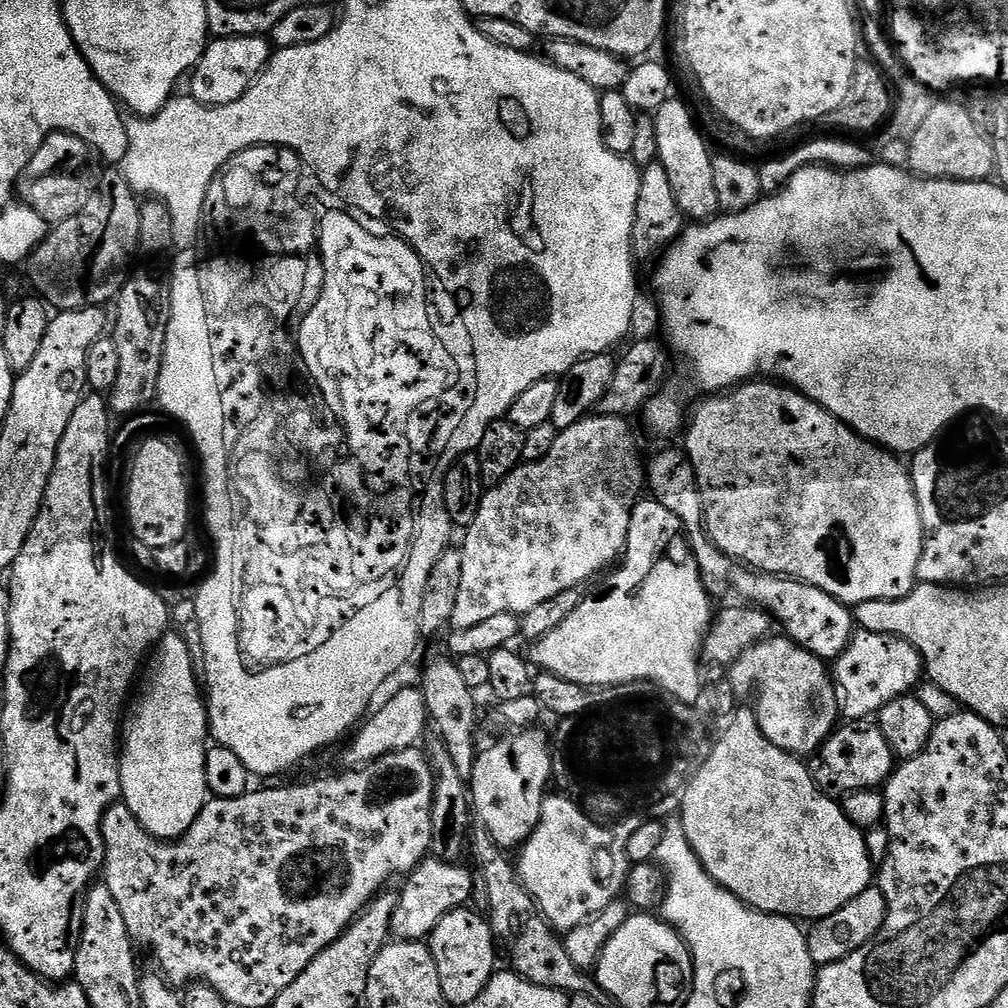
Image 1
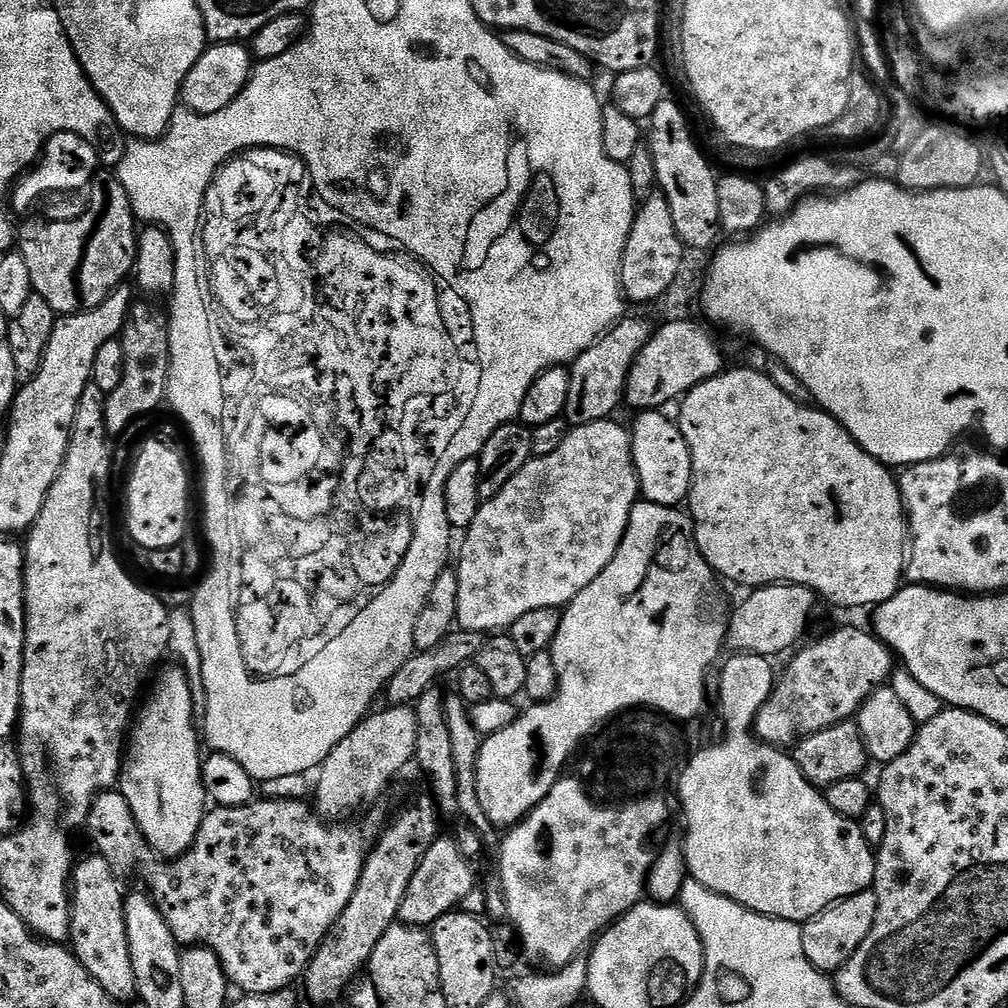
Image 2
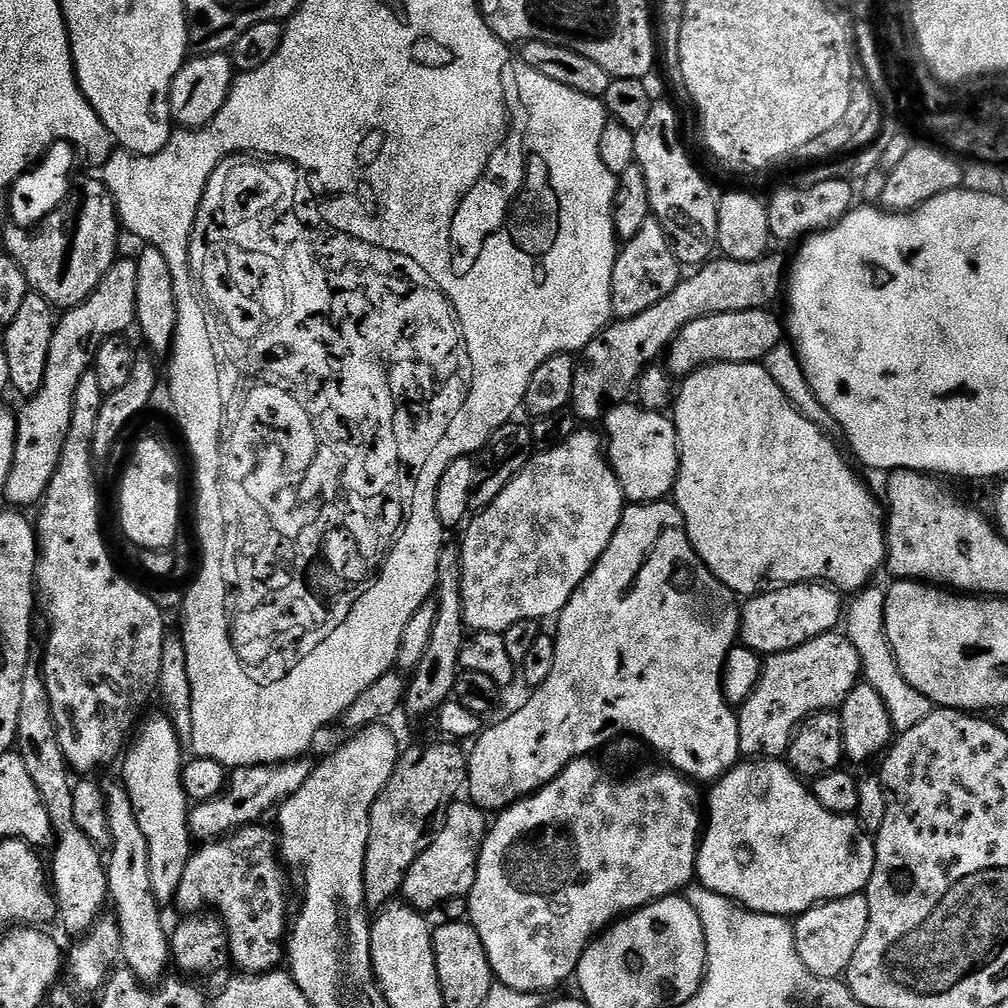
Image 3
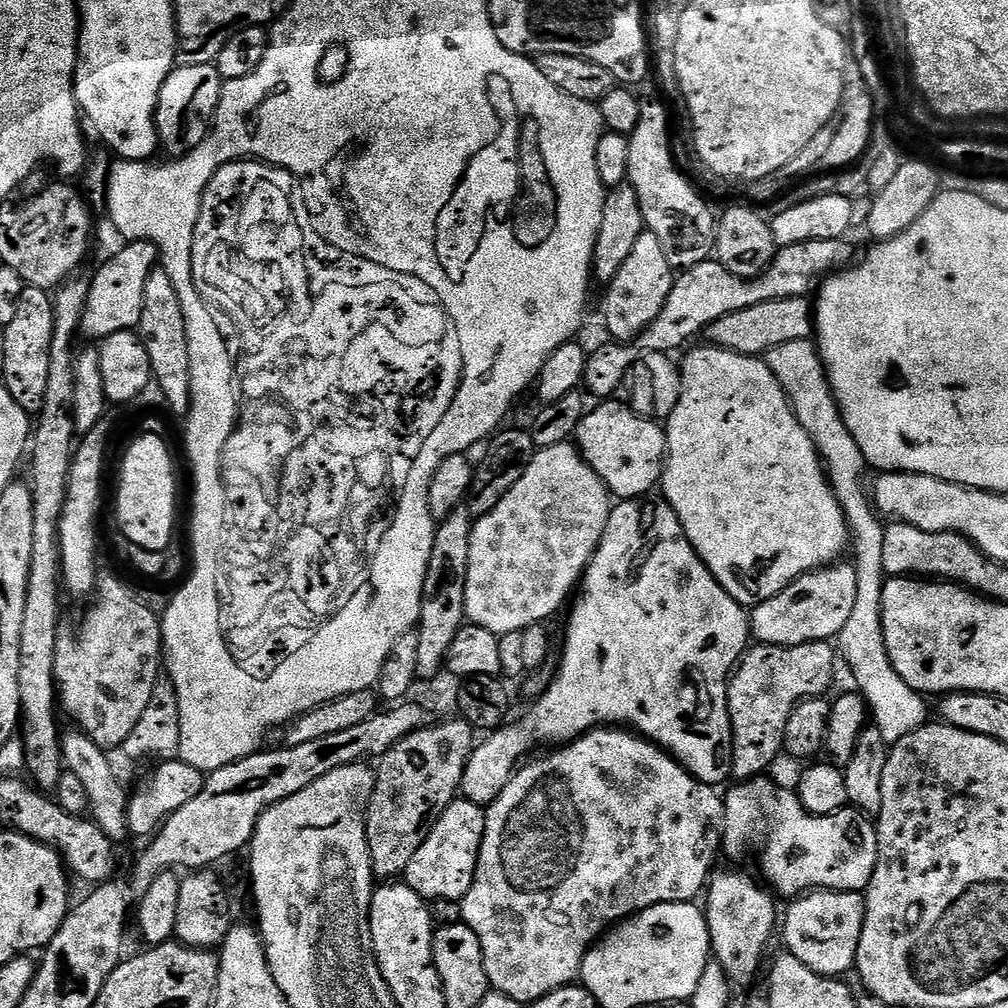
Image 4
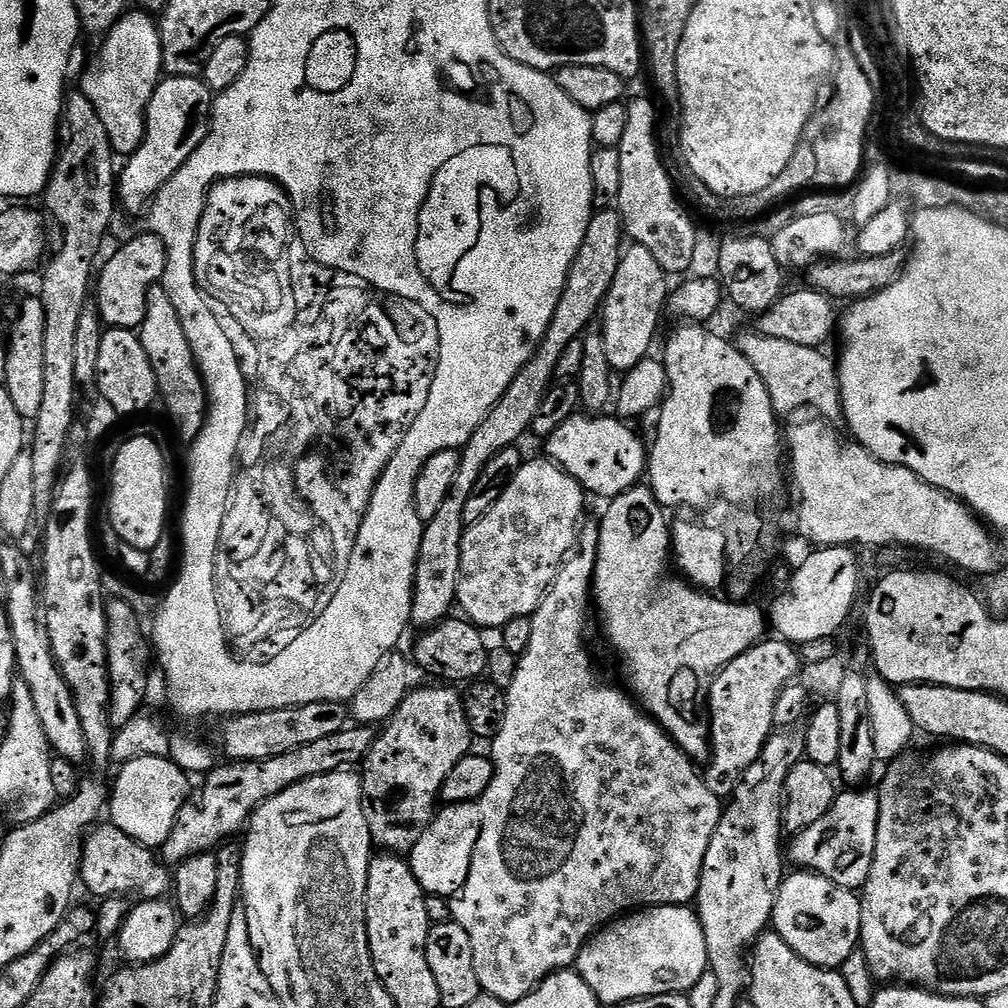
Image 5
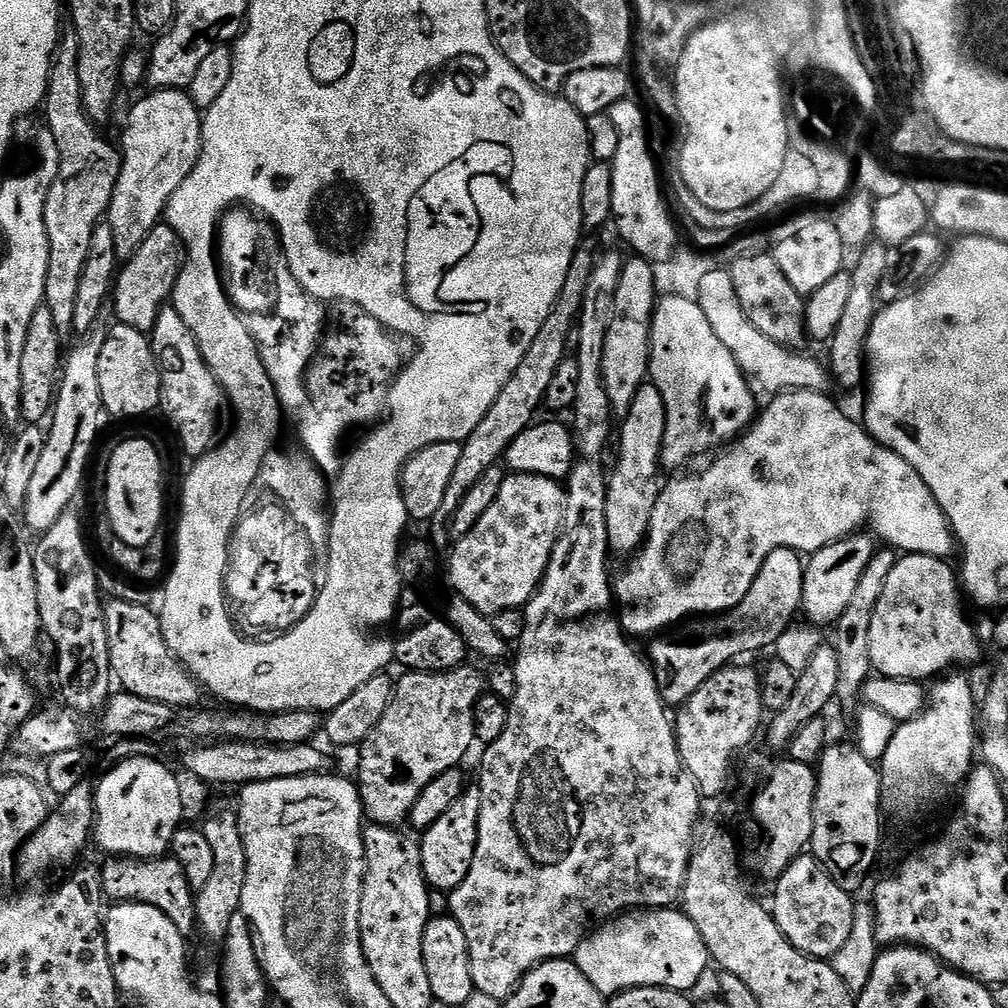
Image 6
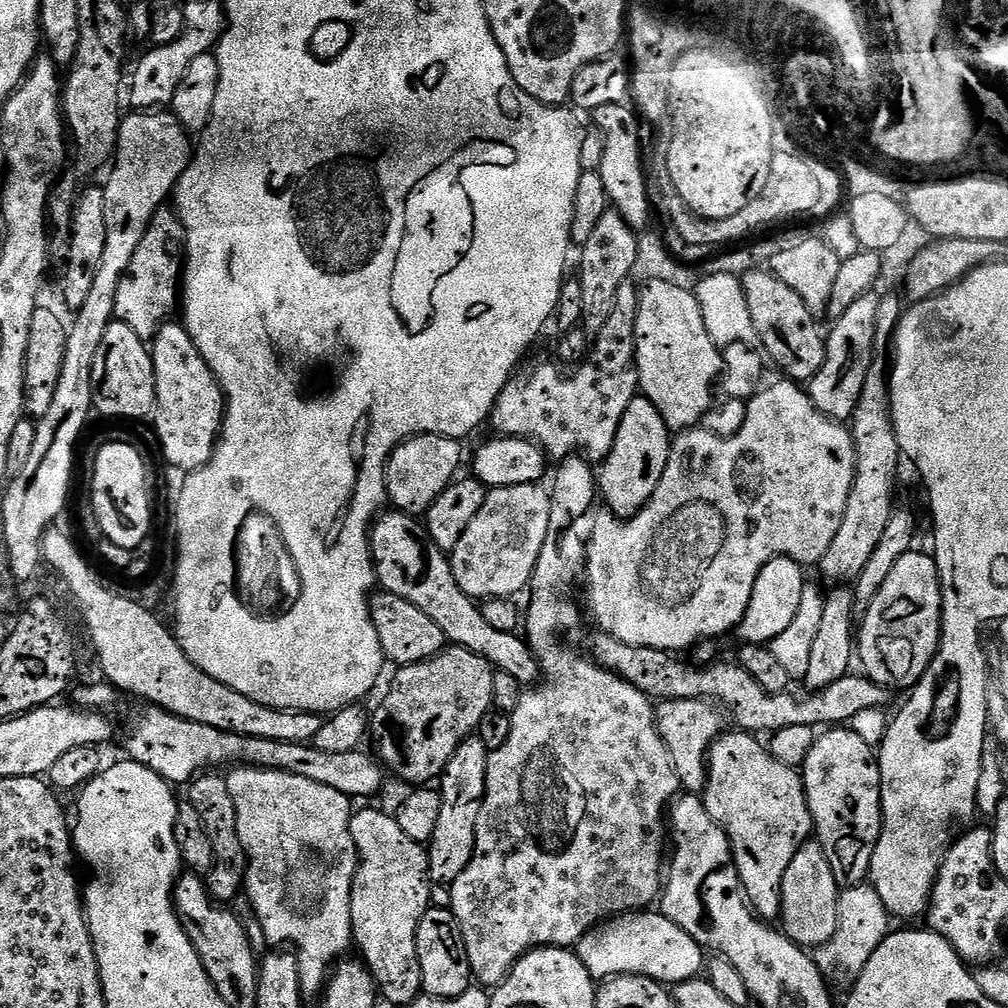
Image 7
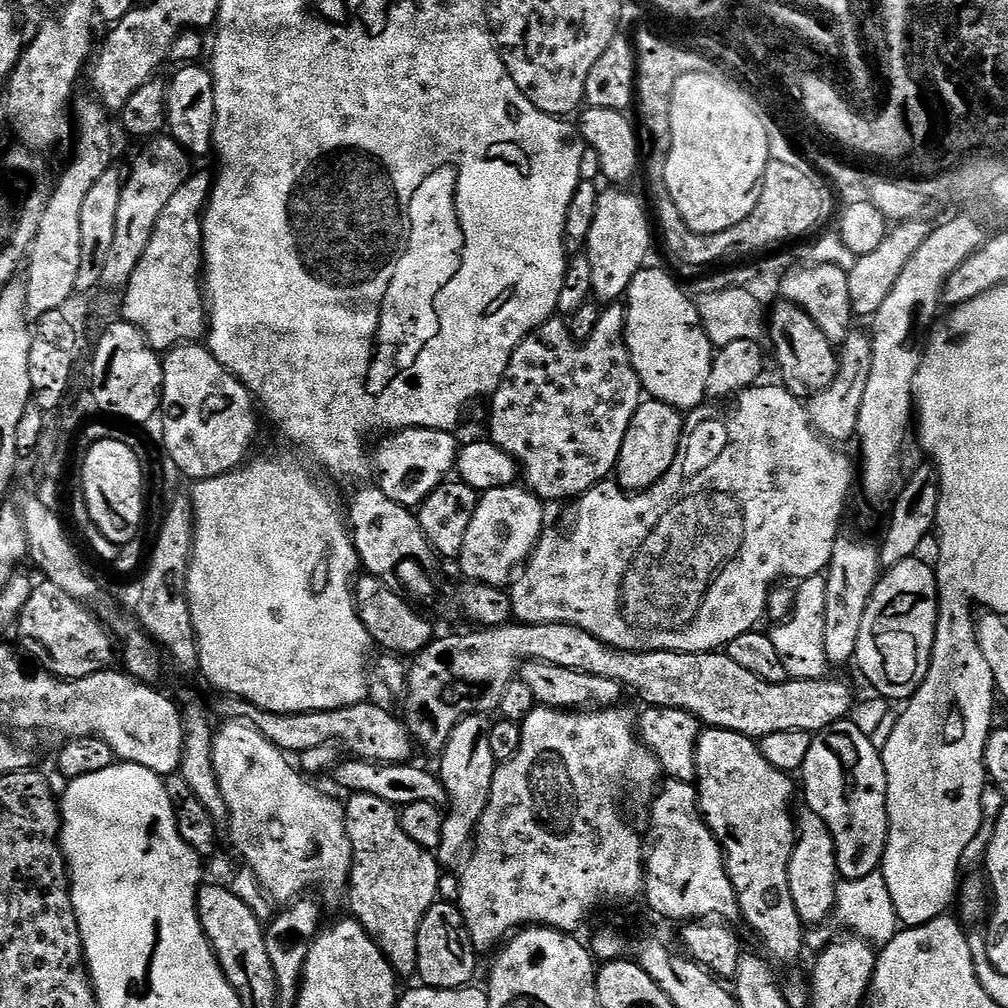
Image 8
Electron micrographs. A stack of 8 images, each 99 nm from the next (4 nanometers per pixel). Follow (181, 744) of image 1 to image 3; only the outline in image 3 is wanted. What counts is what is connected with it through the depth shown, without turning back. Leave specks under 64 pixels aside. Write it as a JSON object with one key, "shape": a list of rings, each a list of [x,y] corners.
{"shape":[[[159,714],[146,720],[143,721],[144,729],[143,724],[139,729],[140,737],[139,732],[135,737],[136,745],[134,740],[123,757],[125,760],[122,783],[130,794],[130,802],[134,802],[138,826],[142,826],[142,834],[146,834],[152,893],[162,906],[168,906],[176,899],[182,874],[186,874],[188,860],[194,851],[192,831],[188,829],[188,796],[192,802],[213,800],[228,783],[229,773],[224,765],[199,758],[192,758],[184,768],[186,752],[181,747],[179,734],[168,717]]]}

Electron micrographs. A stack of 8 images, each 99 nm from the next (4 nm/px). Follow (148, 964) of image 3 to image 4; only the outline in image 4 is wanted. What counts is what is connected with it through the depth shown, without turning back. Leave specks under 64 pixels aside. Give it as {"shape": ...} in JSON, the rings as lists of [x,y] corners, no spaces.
{"shape":[[[79,730],[65,731],[60,738],[62,754],[64,755],[64,766],[67,771],[74,774],[86,786],[88,795],[88,812],[91,819],[114,842],[129,839],[128,831],[128,802],[130,799],[129,789],[124,789],[124,784],[120,781],[120,776],[116,773],[116,768],[112,765],[112,760],[105,749],[99,748],[84,732]]]}

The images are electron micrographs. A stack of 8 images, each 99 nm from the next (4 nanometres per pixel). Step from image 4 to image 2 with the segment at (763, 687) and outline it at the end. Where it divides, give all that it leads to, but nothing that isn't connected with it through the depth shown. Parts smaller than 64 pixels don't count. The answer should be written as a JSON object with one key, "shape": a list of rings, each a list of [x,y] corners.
{"shape":[[[836,628],[817,644],[803,648],[795,653],[797,656],[777,679],[772,696],[756,715],[754,734],[765,744],[792,746],[818,730],[852,720],[873,688],[887,685],[894,671],[892,649],[868,630]]]}

